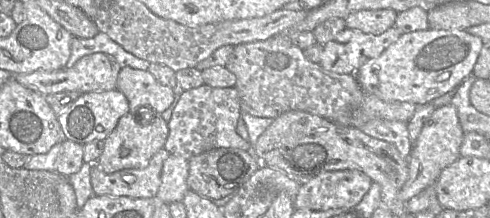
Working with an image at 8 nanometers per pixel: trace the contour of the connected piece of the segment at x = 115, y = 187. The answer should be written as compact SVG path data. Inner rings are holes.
M160 149L143 169L126 169L107 174L92 164L91 185L94 195L109 197L154 198L157 195L164 161L170 156Z

